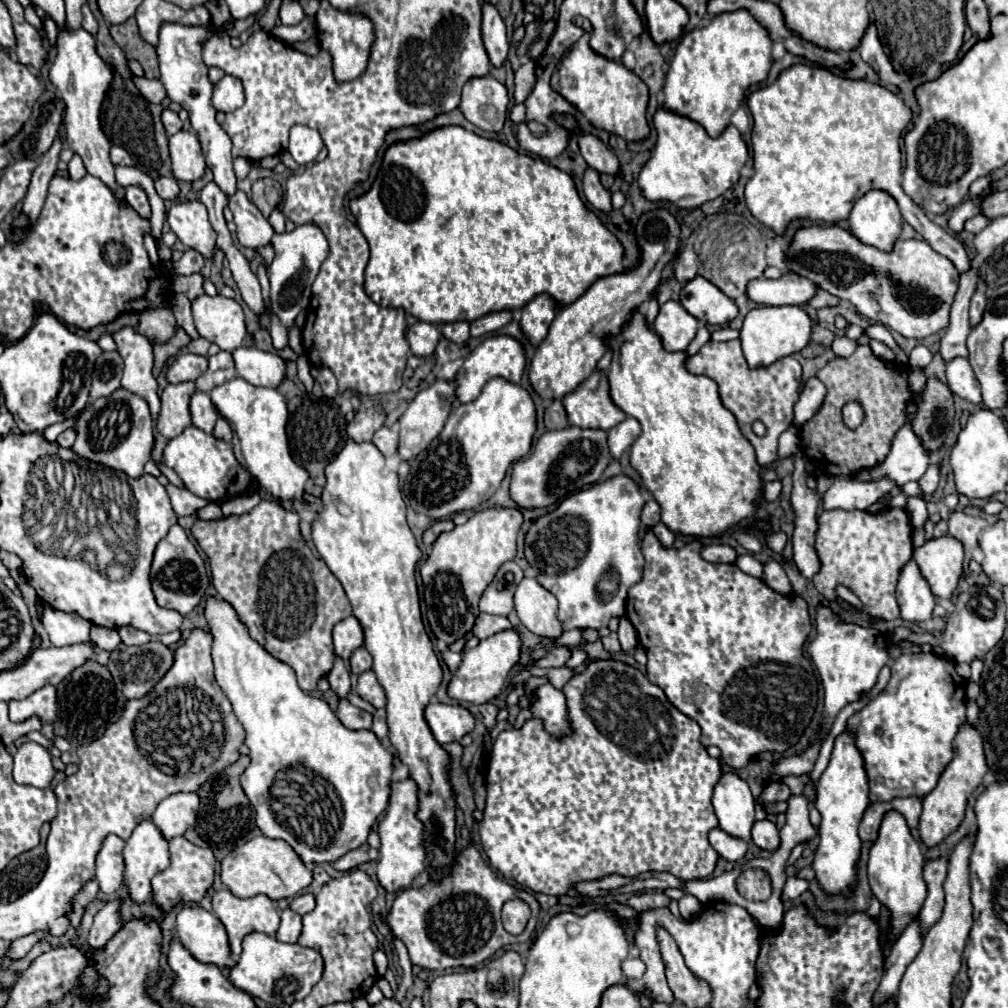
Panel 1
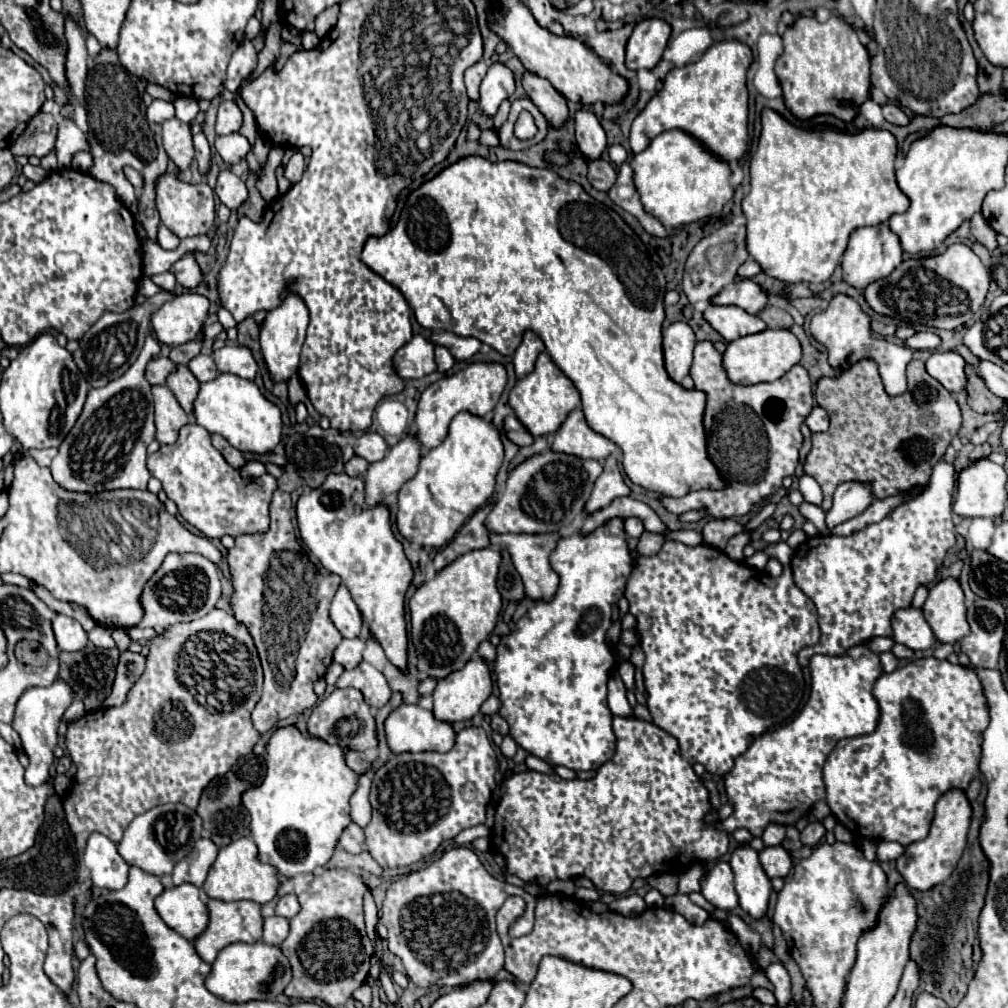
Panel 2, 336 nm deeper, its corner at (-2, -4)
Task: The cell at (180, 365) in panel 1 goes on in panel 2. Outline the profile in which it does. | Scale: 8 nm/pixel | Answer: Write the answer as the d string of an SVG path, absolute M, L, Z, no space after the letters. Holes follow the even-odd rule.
M154 357L146 365L146 379L150 385L164 385L166 377L176 369L176 365L168 357Z

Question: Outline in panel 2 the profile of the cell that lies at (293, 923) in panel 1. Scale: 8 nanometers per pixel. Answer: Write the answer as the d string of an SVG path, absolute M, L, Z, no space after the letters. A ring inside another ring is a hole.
M276 915L268 917L268 919L264 919L264 937L262 937L262 941L270 943L270 945L280 945L288 937L288 931L290 931L288 919L276 917Z

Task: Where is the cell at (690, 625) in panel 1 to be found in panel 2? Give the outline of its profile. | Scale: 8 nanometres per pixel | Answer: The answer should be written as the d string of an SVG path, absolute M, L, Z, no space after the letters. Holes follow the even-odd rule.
M666 541L660 549L660 553L652 557L638 557L638 565L630 575L630 581L626 583L626 599L630 603L630 613L636 615L636 631L640 635L640 645L644 649L646 661L642 665L642 675L644 675L644 687L648 691L648 709L654 717L654 725L664 729L666 733L674 735L680 743L682 757L688 763L702 763L706 771L716 773L716 775L726 775L734 767L734 759L742 755L750 743L760 737L762 733L770 729L778 729L782 725L788 725L798 713L804 697L804 677L802 669L798 665L798 651L808 645L816 645L820 641L820 629L818 629L818 615L816 607L810 597L806 597L792 579L790 567L784 567L780 577L770 577L764 571L758 571L742 561L732 561L728 559L720 549L696 545L688 547L678 541Z

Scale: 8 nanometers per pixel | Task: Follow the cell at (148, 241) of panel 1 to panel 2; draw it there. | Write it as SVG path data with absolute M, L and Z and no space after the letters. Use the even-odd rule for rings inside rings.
M78 151L72 155L72 167L78 171L88 171L92 167L92 155L88 151Z

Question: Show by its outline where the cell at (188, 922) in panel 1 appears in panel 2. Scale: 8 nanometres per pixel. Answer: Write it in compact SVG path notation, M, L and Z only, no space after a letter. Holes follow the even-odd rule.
M182 883L168 885L154 901L162 921L188 941L194 941L208 925L208 909L198 895L200 889L196 885Z

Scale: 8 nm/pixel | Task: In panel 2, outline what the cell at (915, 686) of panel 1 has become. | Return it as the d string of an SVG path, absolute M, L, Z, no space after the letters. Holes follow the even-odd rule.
M936 657L916 659L916 661L906 663L904 667L894 669L892 673L882 673L874 683L872 695L874 695L874 699L878 701L878 707L880 707L880 723L878 723L876 731L870 733L870 735L838 741L838 745L834 747L834 751L830 753L830 757L824 763L824 783L826 783L826 791L828 791L826 801L832 809L832 815L838 819L838 823L848 827L856 837L866 837L866 839L872 839L872 841L896 841L896 843L908 847L910 843L920 841L928 835L930 823L932 823L932 817L934 817L934 805L940 799L940 795L944 795L950 789L966 791L970 781L980 777L980 769L978 769L980 745L982 745L982 733L990 723L990 711L988 711L988 703L986 703L986 697L984 697L982 683L978 681L978 675L974 673L972 667L952 665L950 661L940 661Z

